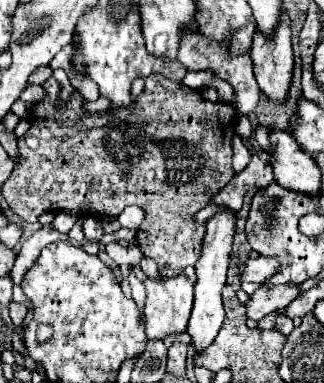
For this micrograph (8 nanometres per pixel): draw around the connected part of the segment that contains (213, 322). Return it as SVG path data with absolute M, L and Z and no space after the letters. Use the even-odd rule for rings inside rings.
M226 208L222 212L216 212L208 222L206 222L206 234L204 234L204 244L202 244L202 254L200 260L196 262L196 284L194 284L194 308L192 316L188 322L188 334L192 336L192 346L196 352L208 348L222 322L224 322L224 306L222 306L222 288L226 284L226 270L230 264L232 256L232 240L236 234L236 212Z

